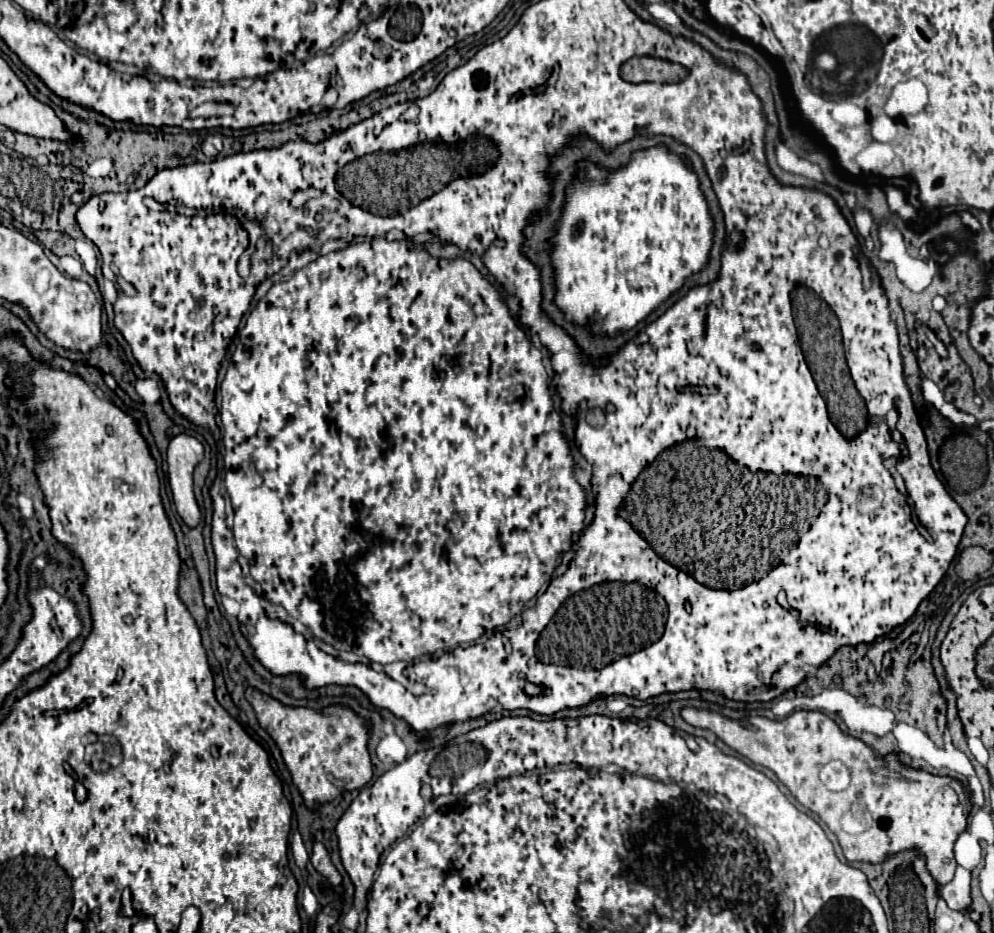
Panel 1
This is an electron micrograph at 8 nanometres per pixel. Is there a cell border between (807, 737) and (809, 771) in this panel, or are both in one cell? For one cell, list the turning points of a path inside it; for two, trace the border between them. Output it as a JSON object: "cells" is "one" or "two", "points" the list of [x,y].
{"cells":"one","points":[[801,754]]}

